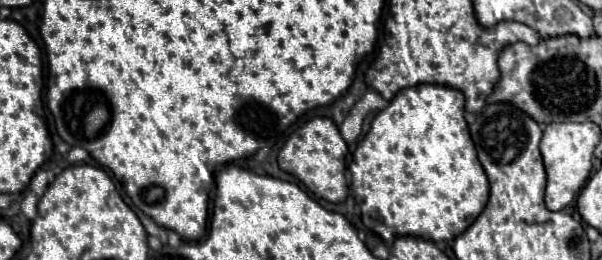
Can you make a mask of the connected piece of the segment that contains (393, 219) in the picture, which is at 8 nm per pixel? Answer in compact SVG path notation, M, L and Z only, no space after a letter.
M416 85L396 93L390 105L376 115L368 135L358 143L348 169L352 195L360 205L362 221L382 241L404 235L434 243L454 239L476 221L488 201L488 177L476 157L464 121L464 95L444 85Z

